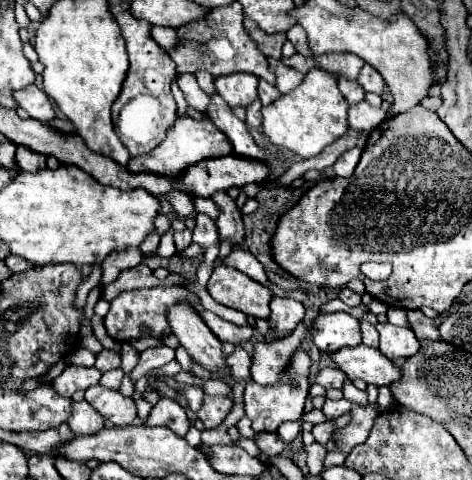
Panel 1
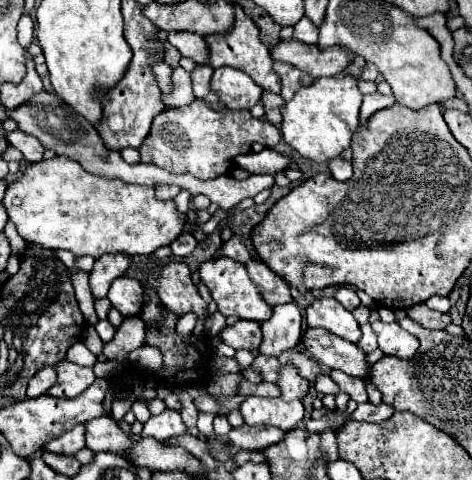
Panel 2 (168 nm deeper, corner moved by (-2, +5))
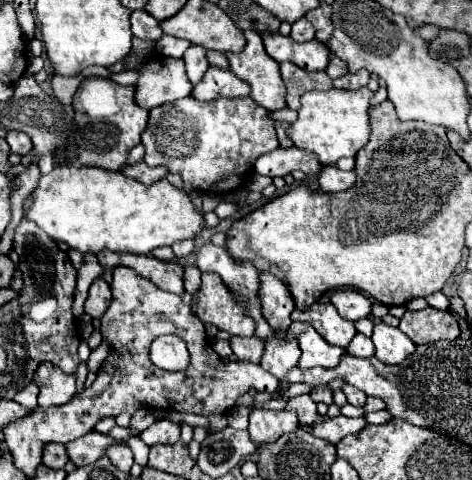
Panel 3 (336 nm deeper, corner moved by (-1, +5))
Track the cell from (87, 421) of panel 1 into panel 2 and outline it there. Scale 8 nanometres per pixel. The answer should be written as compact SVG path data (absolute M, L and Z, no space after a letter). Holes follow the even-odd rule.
M98 416L94 422L86 422L86 446L92 452L114 452L118 456L124 456L132 440L128 434L120 430L120 426L110 416Z

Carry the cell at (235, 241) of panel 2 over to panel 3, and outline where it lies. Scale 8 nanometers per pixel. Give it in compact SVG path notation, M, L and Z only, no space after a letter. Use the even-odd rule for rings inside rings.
M209 242L197 252L195 266L201 272L219 274L221 280L225 282L225 286L229 286L229 290L233 290L233 294L237 294L237 298L241 298L241 302L245 302L245 308L249 308L249 318L253 318L253 322L255 322L253 336L261 338L263 342L273 338L275 332L271 330L271 326L265 322L265 318L261 314L259 272L255 270L253 264L235 262L227 254L225 248L215 246L215 244Z

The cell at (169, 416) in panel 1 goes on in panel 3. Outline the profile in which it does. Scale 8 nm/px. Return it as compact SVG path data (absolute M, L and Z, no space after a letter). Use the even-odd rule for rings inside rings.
M157 420L153 422L145 432L139 436L147 446L155 444L173 444L179 440L179 426L169 420Z

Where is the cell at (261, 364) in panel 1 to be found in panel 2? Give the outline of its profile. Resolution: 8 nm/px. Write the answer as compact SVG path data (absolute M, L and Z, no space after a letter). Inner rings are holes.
M282 364L278 368L276 386L280 388L280 394L282 394L284 400L302 398L308 392L308 380L300 376L300 372L298 372L298 368L294 364Z

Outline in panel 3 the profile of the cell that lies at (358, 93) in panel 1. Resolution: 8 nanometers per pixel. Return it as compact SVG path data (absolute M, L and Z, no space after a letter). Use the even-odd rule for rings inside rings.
M331 54L331 56L329 56L329 66L325 68L325 72L327 72L331 78L339 78L339 76L343 76L343 74L347 72L347 64L345 64L341 58L337 58L335 54Z

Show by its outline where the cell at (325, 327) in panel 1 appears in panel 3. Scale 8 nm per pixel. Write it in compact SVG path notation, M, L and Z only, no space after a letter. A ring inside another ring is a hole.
M317 302L309 310L295 310L291 314L291 320L309 322L329 344L339 348L347 348L353 336L357 334L355 324L341 318L333 304Z

